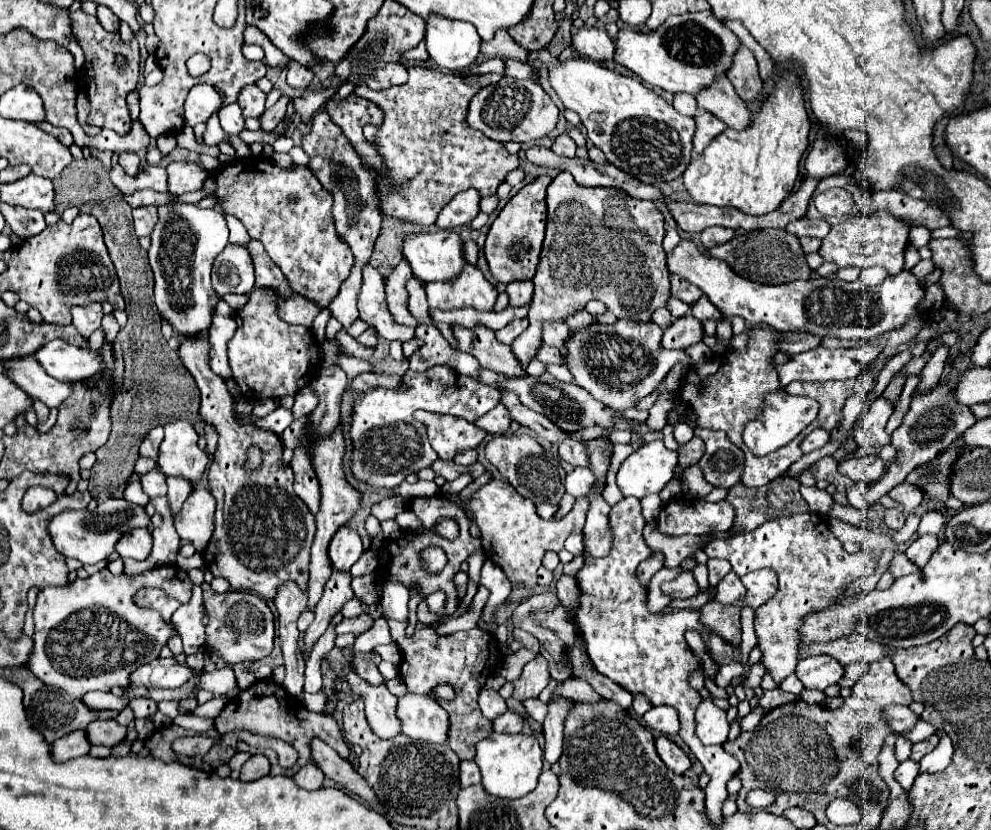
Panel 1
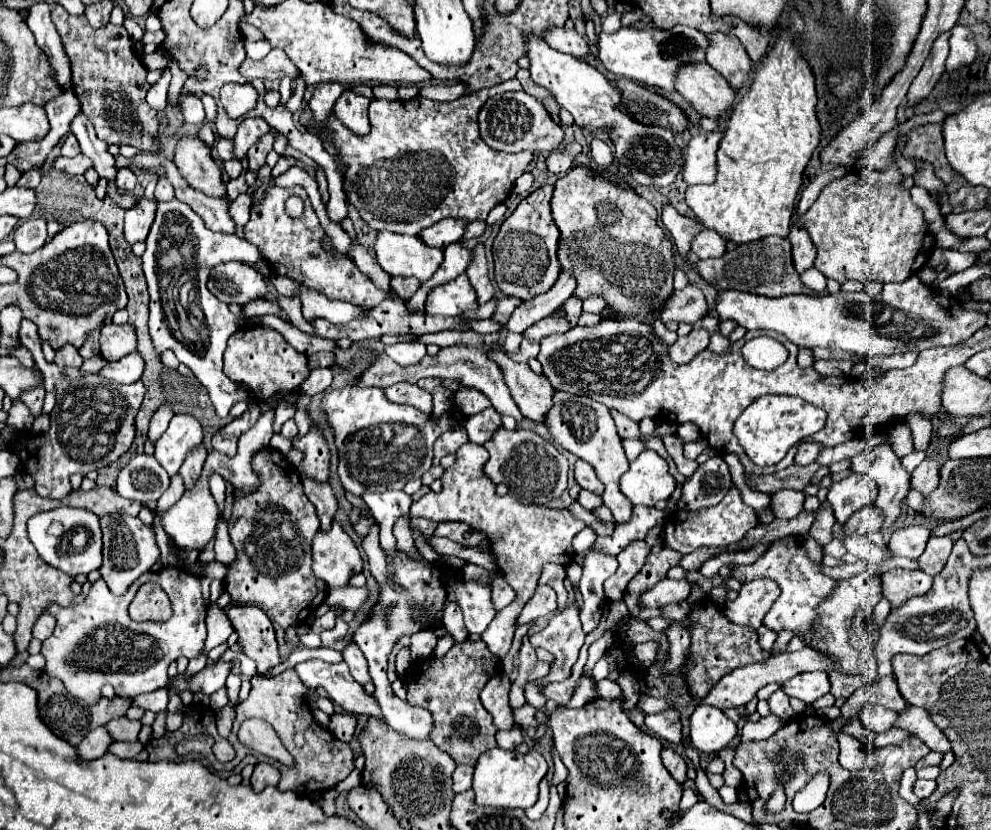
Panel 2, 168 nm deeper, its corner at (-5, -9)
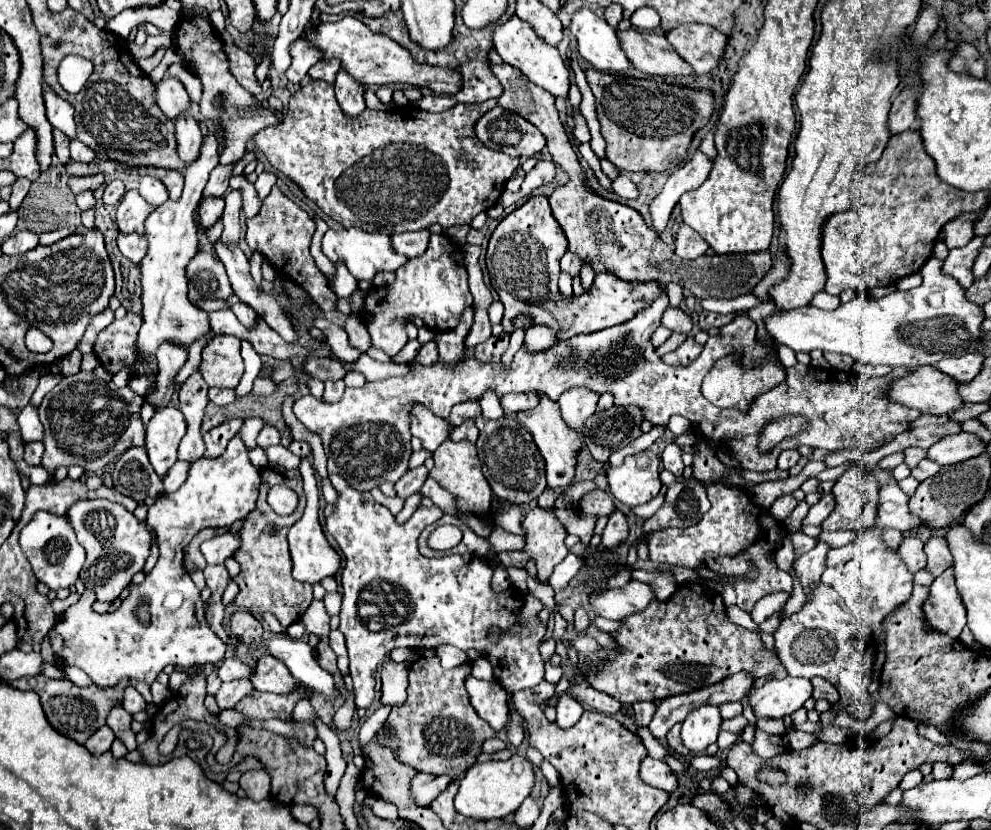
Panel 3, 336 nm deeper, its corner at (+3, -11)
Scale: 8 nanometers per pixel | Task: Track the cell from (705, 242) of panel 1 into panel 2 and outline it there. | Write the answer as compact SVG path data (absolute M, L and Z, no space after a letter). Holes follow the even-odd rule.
M703 230L701 234L695 236L691 250L699 258L718 258L725 254L725 246L727 240L721 238L721 234L717 234L715 230Z

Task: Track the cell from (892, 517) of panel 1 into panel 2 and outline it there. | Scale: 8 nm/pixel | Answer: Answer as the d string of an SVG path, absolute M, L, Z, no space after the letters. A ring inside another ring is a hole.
M905 526L899 528L891 534L889 540L889 550L895 556L907 556L911 560L919 558L919 554L923 554L925 544L929 540L929 528L925 526Z

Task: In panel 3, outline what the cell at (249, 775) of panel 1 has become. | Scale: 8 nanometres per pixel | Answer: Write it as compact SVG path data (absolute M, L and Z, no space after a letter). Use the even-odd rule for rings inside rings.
M251 770L251 772L245 772L239 780L239 786L245 790L247 798L251 800L267 800L271 798L271 778L265 770Z

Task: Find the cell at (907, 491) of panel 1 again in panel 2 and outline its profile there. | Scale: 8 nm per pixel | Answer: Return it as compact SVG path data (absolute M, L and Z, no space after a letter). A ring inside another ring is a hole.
M925 458L911 472L911 488L919 490L923 496L929 496L939 486L939 468L941 458Z

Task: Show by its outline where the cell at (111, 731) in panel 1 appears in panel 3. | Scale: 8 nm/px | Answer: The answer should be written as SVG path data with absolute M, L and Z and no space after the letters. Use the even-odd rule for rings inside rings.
M121 704L115 706L115 708L109 712L109 716L107 716L107 724L109 724L109 728L115 732L115 736L127 746L129 752L137 748L135 734L133 734L131 728L129 728L129 724L131 724L131 714L129 714Z

